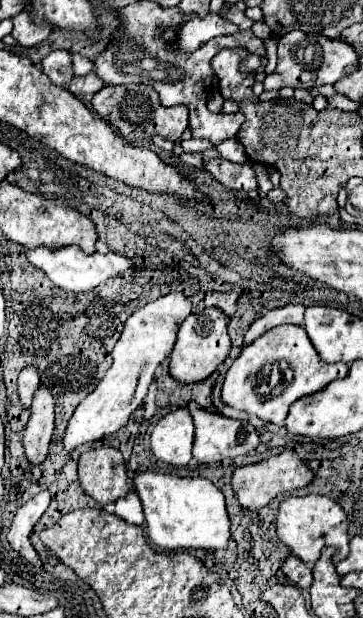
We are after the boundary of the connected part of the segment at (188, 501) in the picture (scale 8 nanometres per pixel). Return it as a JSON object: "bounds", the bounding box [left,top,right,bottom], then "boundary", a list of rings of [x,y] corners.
{"bounds":[134,471,230,549],"boundary":[[[144,471],[134,477],[144,507],[148,535],[160,549],[224,549],[230,541],[230,519],[222,491],[202,477],[176,477]]]}

